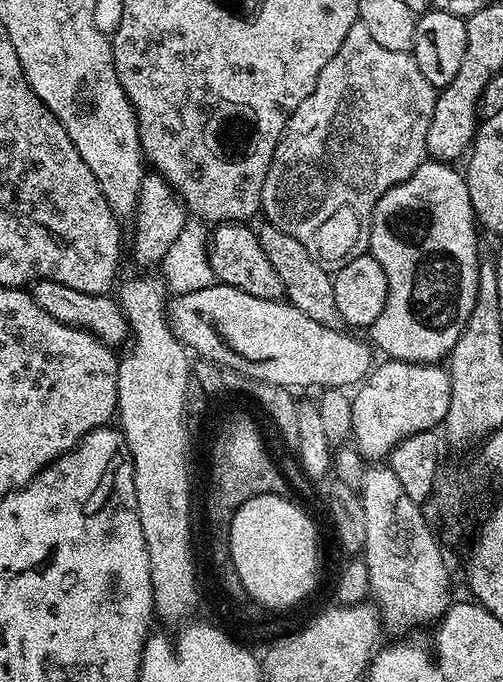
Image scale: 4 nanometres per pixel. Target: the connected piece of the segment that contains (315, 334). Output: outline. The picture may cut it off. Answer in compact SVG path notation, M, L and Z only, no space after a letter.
M217 282L202 290L179 293L168 305L168 322L172 325L172 333L179 338L181 344L195 355L197 352L198 355L205 356L209 365L219 366L229 373L236 372L232 374L239 374L250 380L261 380L283 388L347 389L348 384L359 385L374 367L373 349L367 343L359 344L354 337L347 336L352 335L347 331L322 326L314 322L314 318L306 318L306 314L287 302L254 298L254 294L246 294L229 284Z

